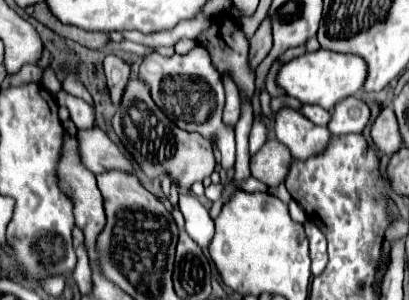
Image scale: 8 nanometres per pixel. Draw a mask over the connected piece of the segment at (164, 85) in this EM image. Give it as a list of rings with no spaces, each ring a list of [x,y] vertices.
[[[196,45],[186,55],[174,53],[172,57],[162,57],[158,53],[152,53],[142,59],[138,75],[142,81],[148,83],[154,103],[166,113],[170,121],[174,121],[178,127],[186,131],[196,131],[206,139],[216,137],[222,155],[220,159],[222,169],[234,167],[234,155],[236,155],[234,129],[222,123],[224,87],[222,87],[222,79],[218,77],[218,71],[210,65],[210,55],[206,53],[206,49]]]

